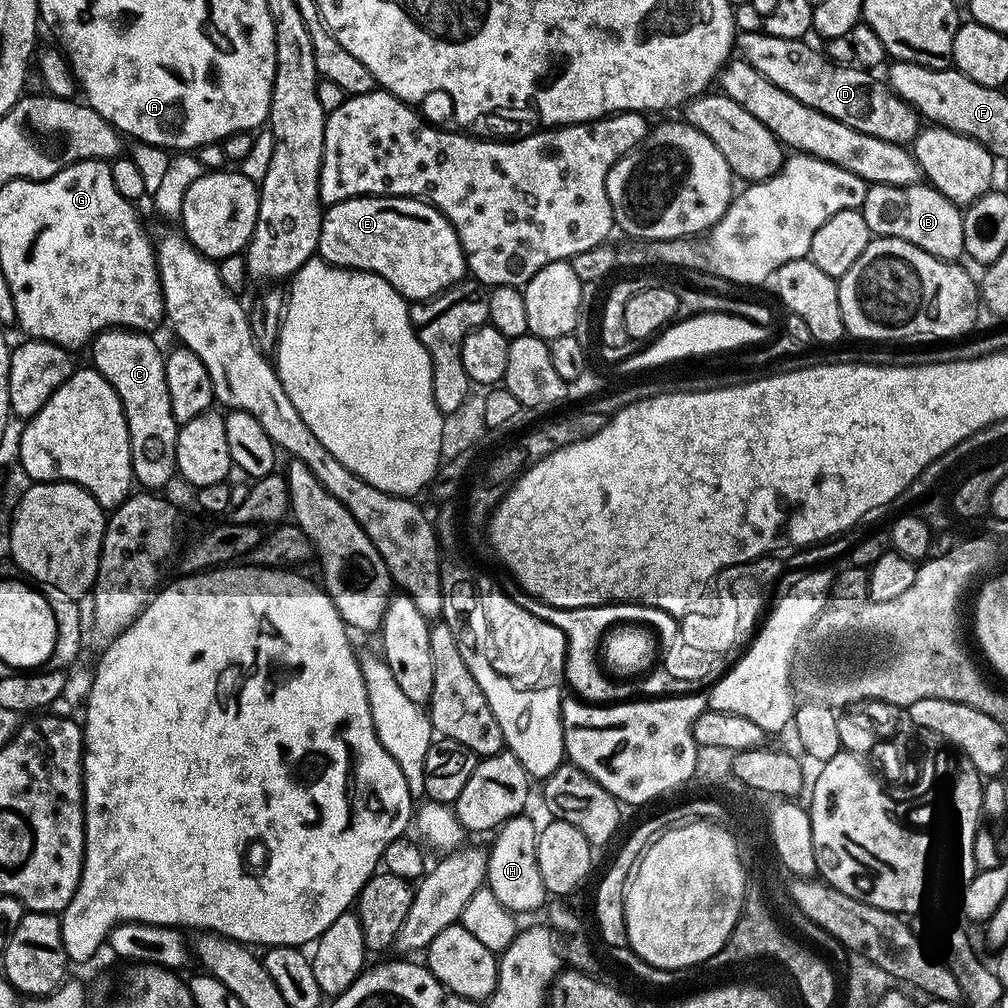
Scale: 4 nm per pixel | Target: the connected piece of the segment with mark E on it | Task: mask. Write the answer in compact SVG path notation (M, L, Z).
M355 196L327 205L323 213L318 256L326 264L378 274L378 278L386 278L386 282L409 302L427 302L465 279L468 263L458 234L452 223L426 200L418 200L415 196Z

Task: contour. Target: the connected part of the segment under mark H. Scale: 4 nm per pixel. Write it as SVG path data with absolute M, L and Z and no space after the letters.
M528 814L512 816L500 825L495 833L496 841L488 853L488 879L486 887L506 906L513 914L520 912L532 912L535 908L543 909L546 904L546 893L542 874L538 870L538 858L536 857L536 837L538 824L528 817Z

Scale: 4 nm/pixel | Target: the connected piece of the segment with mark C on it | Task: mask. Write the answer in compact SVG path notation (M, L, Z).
M108 328L93 336L91 367L110 382L114 394L118 394L126 418L130 454L132 455L132 478L141 489L164 490L176 471L176 447L180 425L170 410L170 390L166 390L165 353L160 352L151 335L134 332L127 328Z

